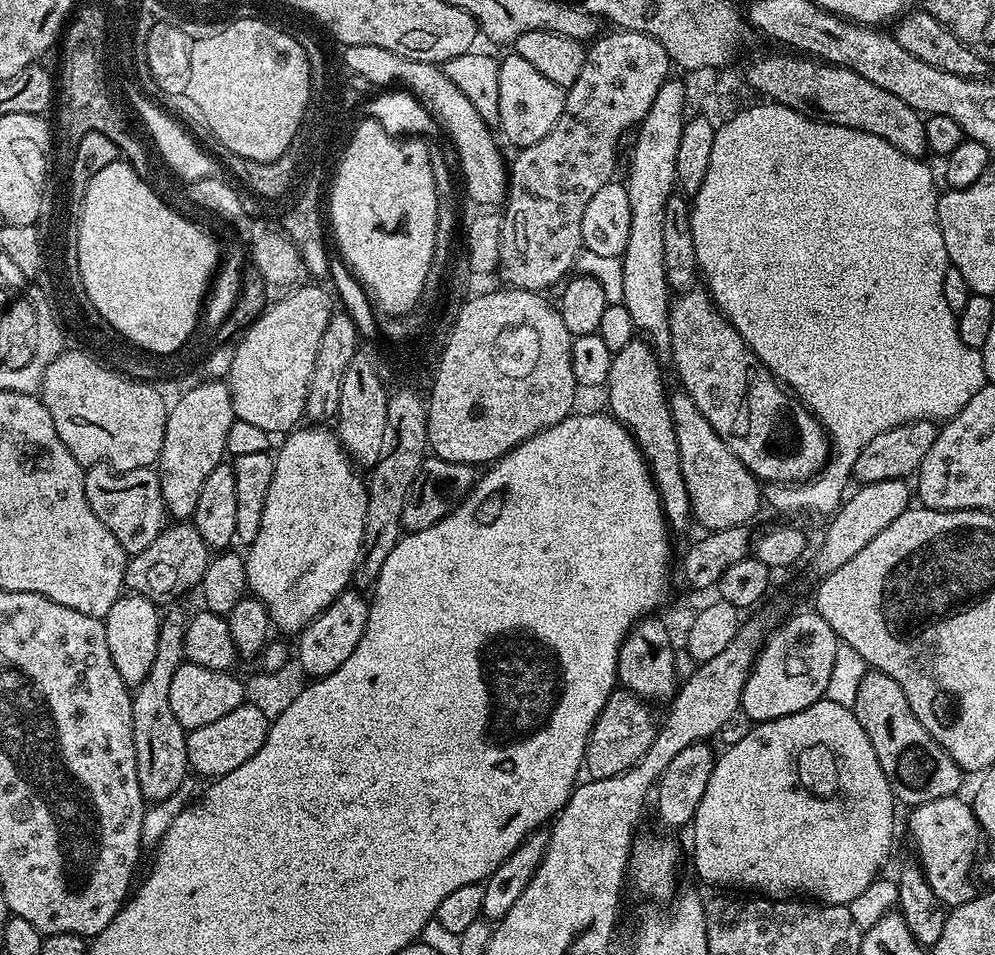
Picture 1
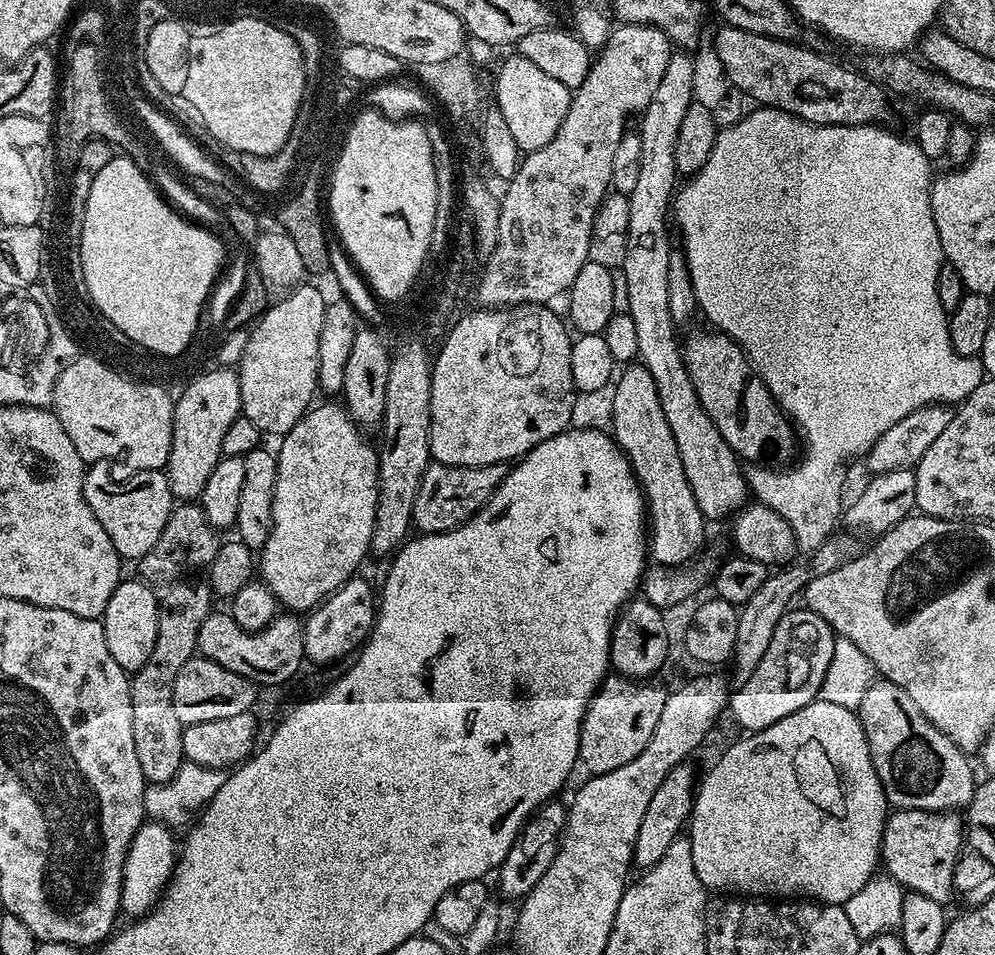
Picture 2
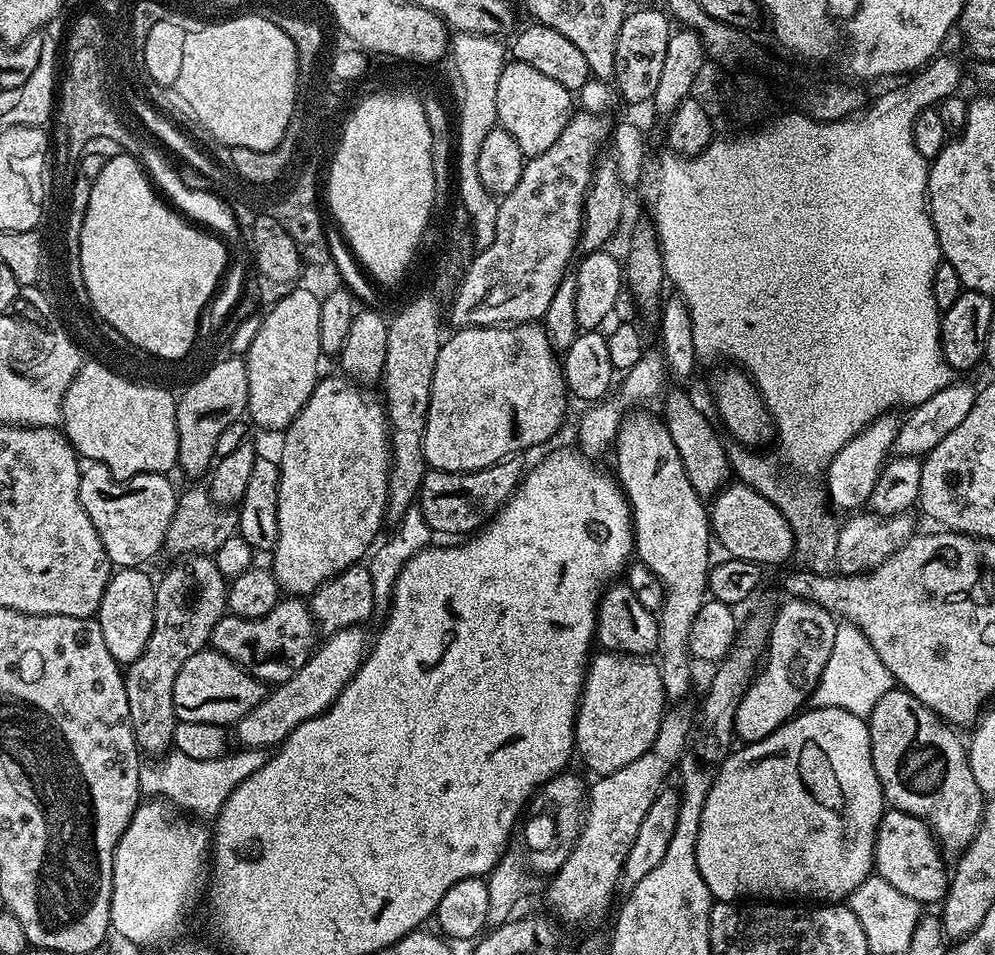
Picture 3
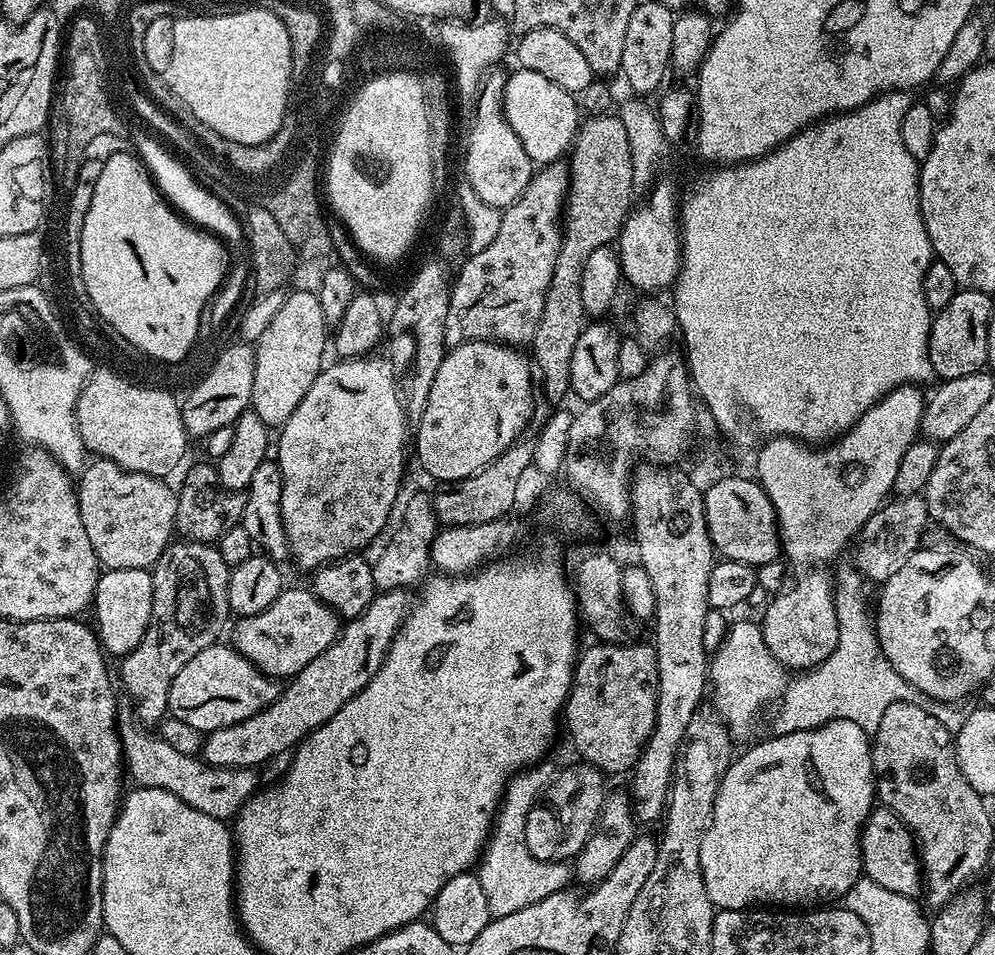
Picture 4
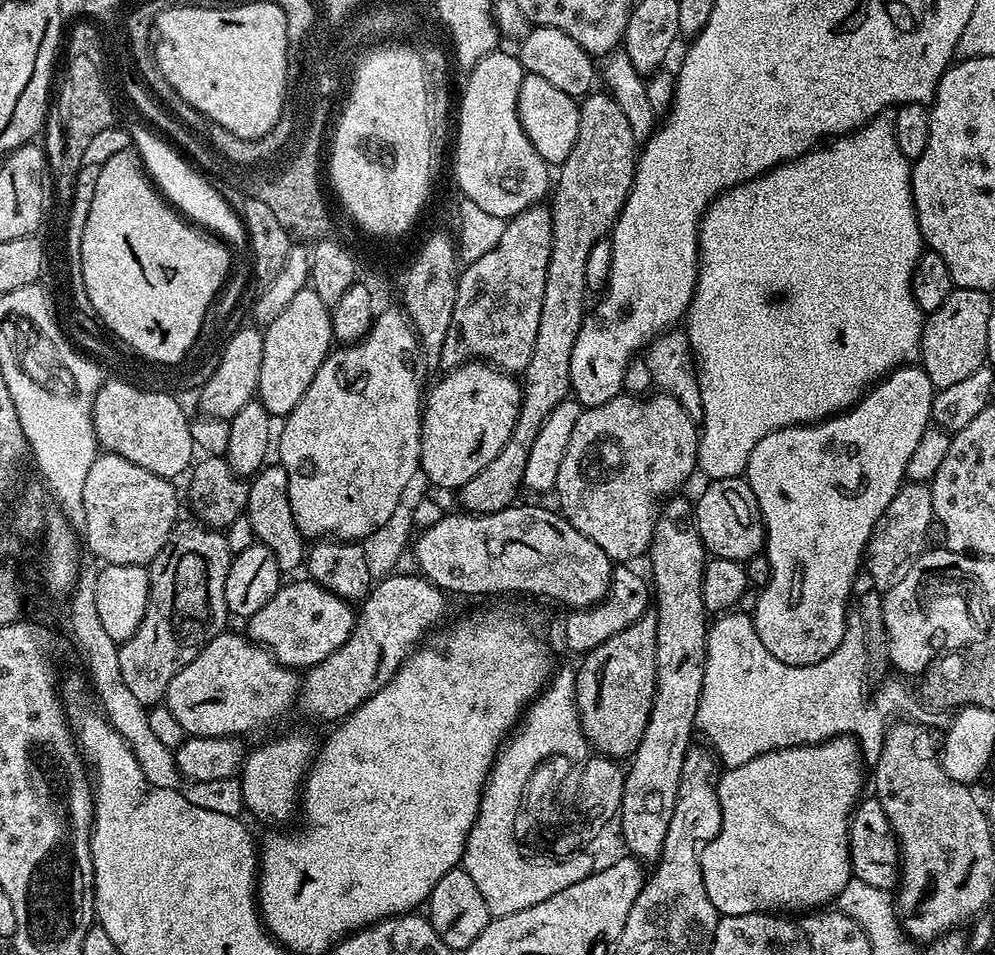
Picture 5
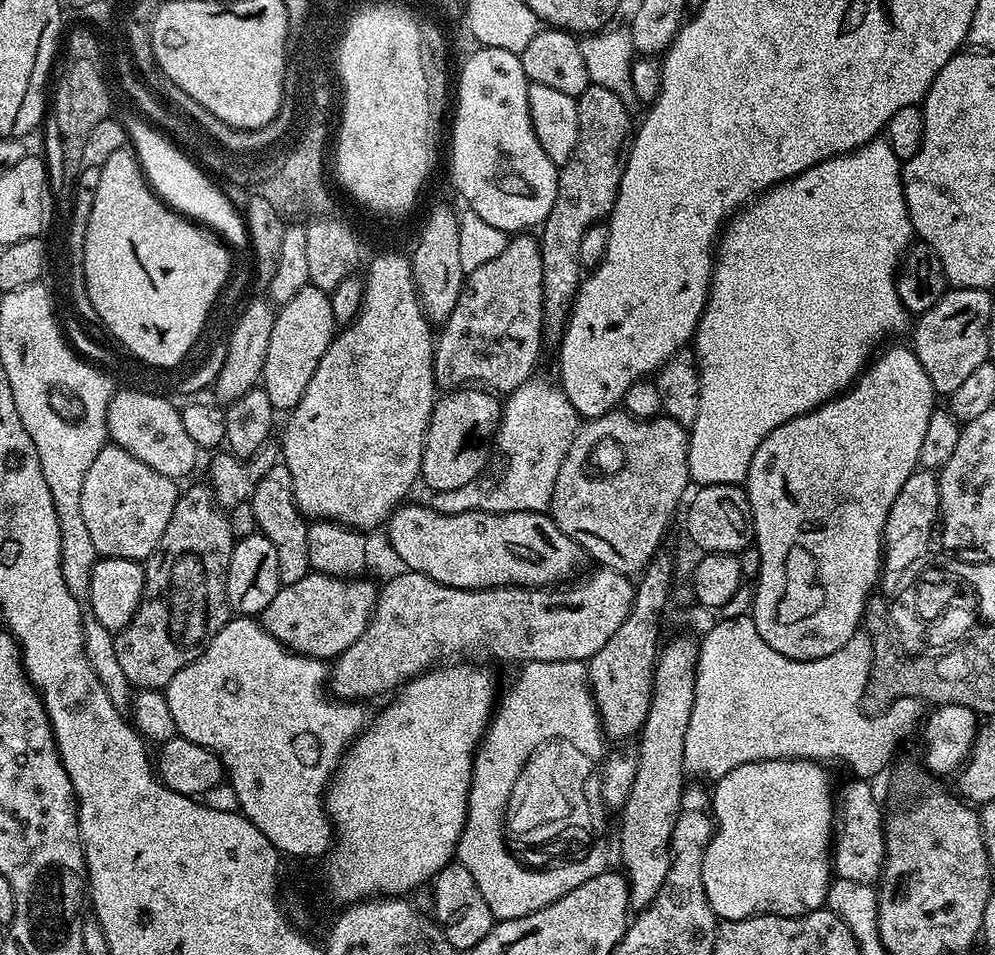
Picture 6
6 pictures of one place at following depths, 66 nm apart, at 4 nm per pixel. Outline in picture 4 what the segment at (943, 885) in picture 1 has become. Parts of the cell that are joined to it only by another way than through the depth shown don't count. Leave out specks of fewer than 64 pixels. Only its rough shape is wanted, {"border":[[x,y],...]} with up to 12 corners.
{"border":[[883,806],[860,830],[860,867],[887,890],[921,895],[912,831]]}

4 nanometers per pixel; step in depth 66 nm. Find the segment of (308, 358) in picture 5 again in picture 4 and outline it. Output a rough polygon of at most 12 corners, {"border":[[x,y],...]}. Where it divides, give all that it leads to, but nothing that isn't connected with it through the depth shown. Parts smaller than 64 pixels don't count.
{"border":[[292,290],[254,347],[251,411],[283,426],[324,356],[316,292]]}

